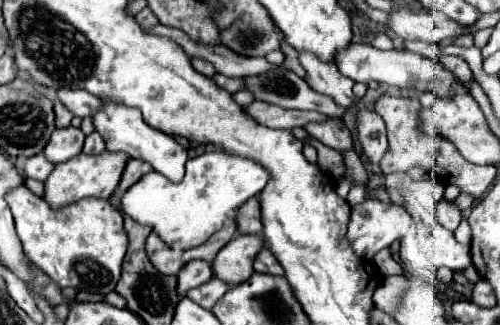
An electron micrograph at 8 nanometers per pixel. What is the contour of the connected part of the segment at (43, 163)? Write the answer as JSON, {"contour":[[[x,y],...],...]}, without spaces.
{"contour":[[[43,153],[31,157],[31,159],[25,159],[25,173],[27,177],[31,179],[37,179],[37,181],[45,181],[49,177],[49,173],[53,171],[53,163],[47,161],[47,157]]]}

